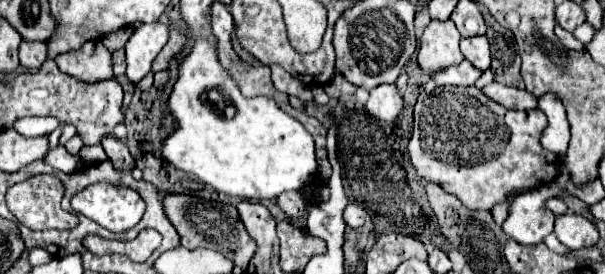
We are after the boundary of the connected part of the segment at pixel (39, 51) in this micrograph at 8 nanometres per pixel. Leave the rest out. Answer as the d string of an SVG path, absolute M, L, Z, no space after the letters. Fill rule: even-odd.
M22 41L20 49L18 49L18 57L20 57L20 65L24 65L26 69L40 69L42 63L46 61L46 45L38 43L38 41Z

